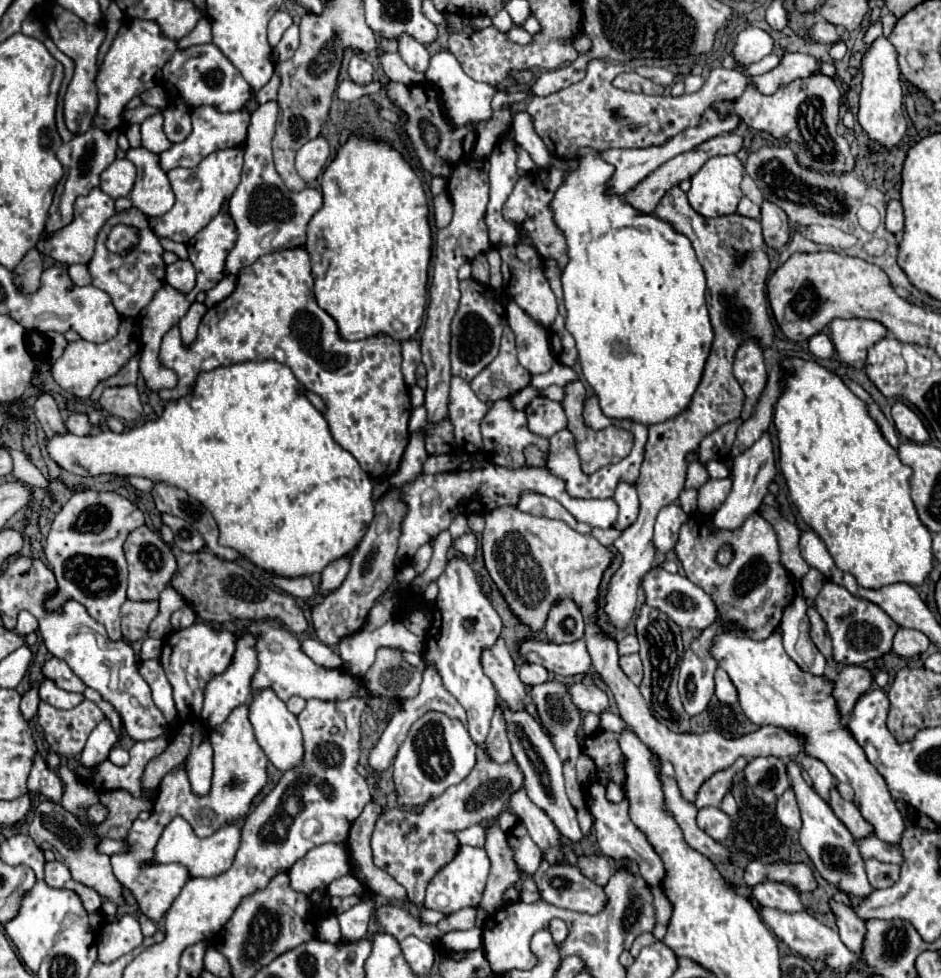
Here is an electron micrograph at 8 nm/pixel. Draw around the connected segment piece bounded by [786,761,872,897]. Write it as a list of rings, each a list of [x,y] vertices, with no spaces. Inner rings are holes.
[[[790,761],[786,765],[786,771],[788,771],[788,777],[790,777],[790,787],[796,793],[796,801],[798,801],[800,813],[802,813],[800,845],[806,849],[814,867],[818,869],[818,873],[828,883],[832,883],[840,891],[852,893],[856,897],[866,897],[872,891],[872,887],[868,883],[868,877],[866,877],[866,871],[864,871],[864,861],[862,861],[858,847],[856,847],[856,839],[842,825],[842,821],[834,815],[830,805],[824,799],[820,799],[820,795],[816,795],[816,791],[812,791],[812,787],[804,781],[802,767],[796,761]]]

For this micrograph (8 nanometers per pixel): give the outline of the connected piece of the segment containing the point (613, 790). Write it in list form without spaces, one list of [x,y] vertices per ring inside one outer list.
[[[608,779],[608,783],[606,783],[606,799],[610,803],[620,803],[624,799],[622,787],[618,783],[612,783],[612,779]]]

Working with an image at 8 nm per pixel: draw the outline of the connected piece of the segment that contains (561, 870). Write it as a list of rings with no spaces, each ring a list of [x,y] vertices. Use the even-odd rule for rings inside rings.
[[[542,863],[534,873],[534,879],[542,899],[556,907],[596,915],[604,909],[604,903],[608,903],[604,889],[592,883],[592,879],[582,875],[576,867],[554,867]]]

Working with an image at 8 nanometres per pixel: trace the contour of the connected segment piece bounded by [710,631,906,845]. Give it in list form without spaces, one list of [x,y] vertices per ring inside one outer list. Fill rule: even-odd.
[[[776,631],[764,641],[754,641],[740,633],[718,633],[712,641],[710,655],[718,667],[728,673],[738,689],[740,707],[746,717],[756,725],[774,725],[794,731],[806,739],[804,753],[820,759],[840,783],[850,783],[856,793],[856,807],[872,823],[872,833],[890,843],[900,845],[906,829],[904,817],[896,807],[896,801],[888,793],[888,787],[880,773],[870,765],[862,747],[852,739],[844,727],[840,713],[834,707],[832,683],[826,677],[814,677],[804,673],[784,651],[782,635]]]

